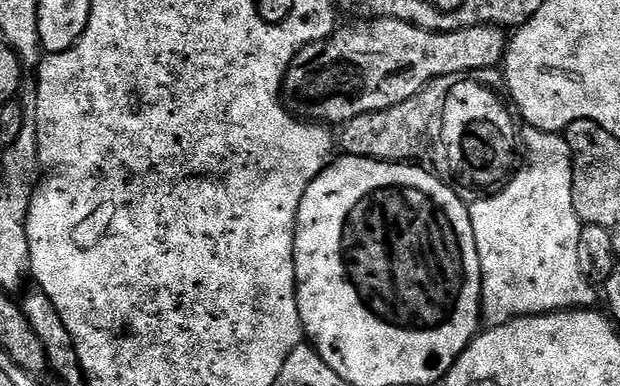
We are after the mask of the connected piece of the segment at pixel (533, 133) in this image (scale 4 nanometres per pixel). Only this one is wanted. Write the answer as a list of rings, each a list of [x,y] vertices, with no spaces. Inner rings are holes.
[[[529,126],[523,128],[522,143],[528,146],[529,167],[525,171],[517,170],[503,187],[487,197],[477,198],[480,200],[468,209],[474,225],[474,241],[478,245],[478,261],[482,265],[480,313],[488,327],[497,327],[527,315],[592,309],[598,303],[597,288],[588,282],[578,265],[578,237],[582,224],[574,209],[572,154],[568,143],[563,134]]]

